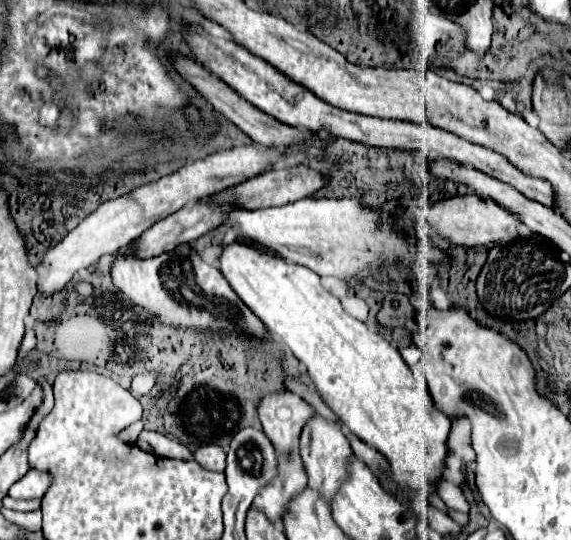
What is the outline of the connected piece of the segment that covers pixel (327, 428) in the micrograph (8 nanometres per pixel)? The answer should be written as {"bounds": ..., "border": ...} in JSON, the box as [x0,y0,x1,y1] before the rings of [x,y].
{"bounds":[301,412,353,502],"border":[[[315,412],[313,420],[307,422],[307,426],[303,426],[301,458],[303,458],[305,470],[309,474],[309,486],[319,490],[327,502],[333,500],[341,482],[347,478],[347,462],[349,462],[351,454],[353,454],[353,450],[351,450],[349,440],[347,440],[343,426],[339,422],[331,422]]]}

